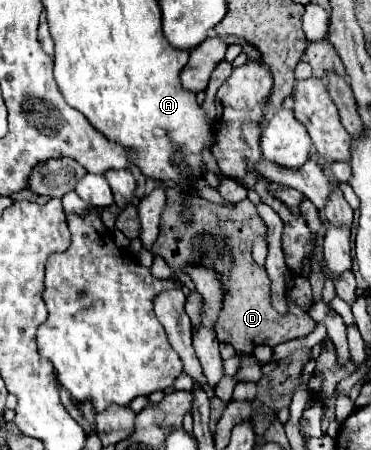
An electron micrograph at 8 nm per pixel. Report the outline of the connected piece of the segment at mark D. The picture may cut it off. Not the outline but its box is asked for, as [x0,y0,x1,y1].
[151,188,317,354]

